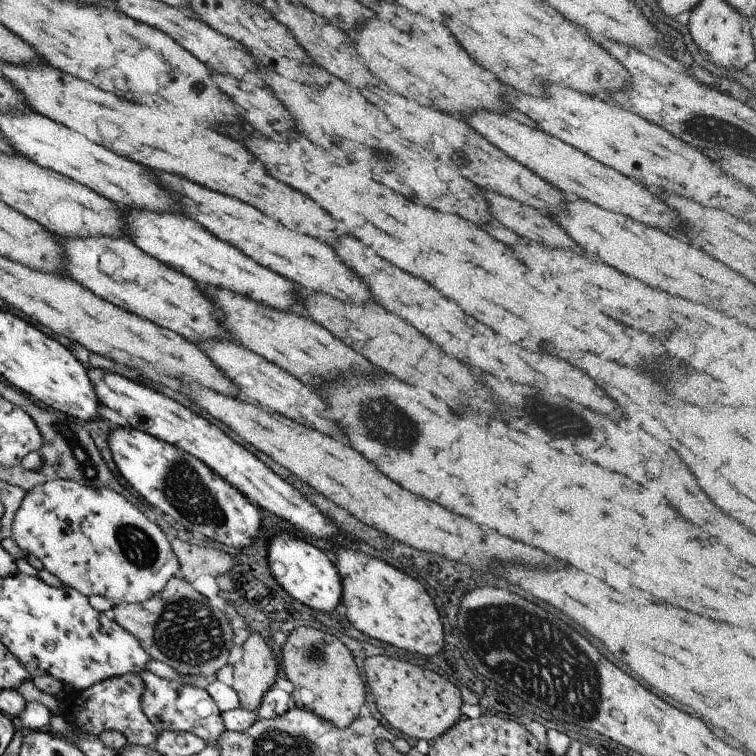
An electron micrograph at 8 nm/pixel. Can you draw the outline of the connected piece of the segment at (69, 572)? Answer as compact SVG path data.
M55 479L34 486L25 493L11 521L10 538L19 549L32 555L62 585L88 597L99 595L121 603L139 604L161 592L169 578L177 572L178 562L170 547L170 537L149 522L141 510L114 490L87 488L77 482Z

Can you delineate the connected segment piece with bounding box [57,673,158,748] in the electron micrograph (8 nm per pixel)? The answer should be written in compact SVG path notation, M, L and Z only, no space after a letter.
M123 674L105 678L93 683L85 690L63 691L57 698L60 703L61 716L65 722L77 728L83 728L89 734L98 735L103 730L115 730L123 735L126 744L149 746L154 748L157 730L149 724L149 720L143 716L139 706L139 696L143 694L141 678L135 674Z

